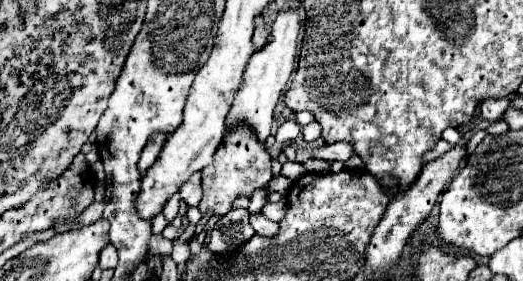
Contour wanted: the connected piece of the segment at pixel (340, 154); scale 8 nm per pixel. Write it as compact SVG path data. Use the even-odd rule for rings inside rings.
M341 141L341 143L333 143L321 149L315 149L311 151L311 155L317 159L325 159L325 161L347 161L355 155L355 149L349 141Z

